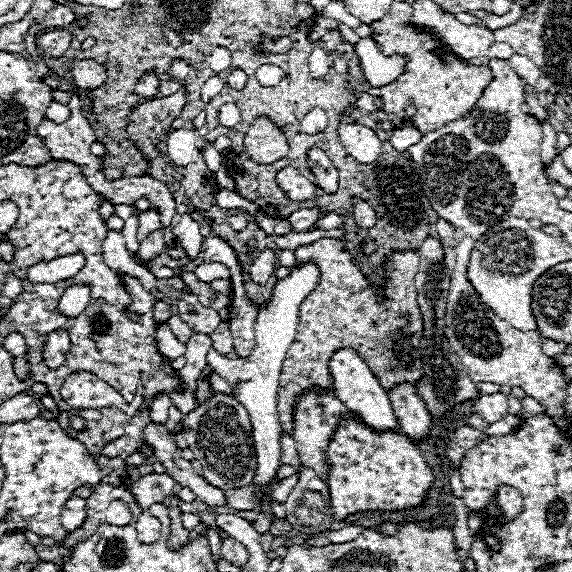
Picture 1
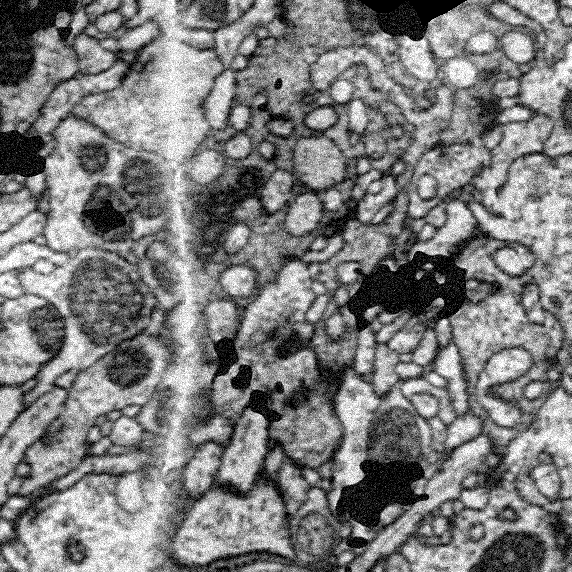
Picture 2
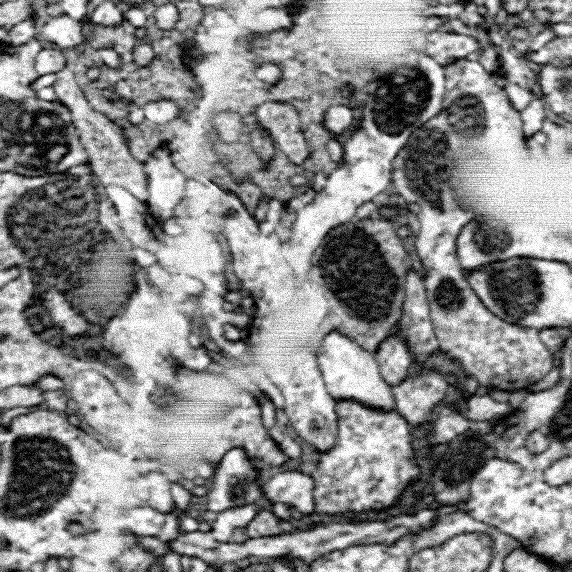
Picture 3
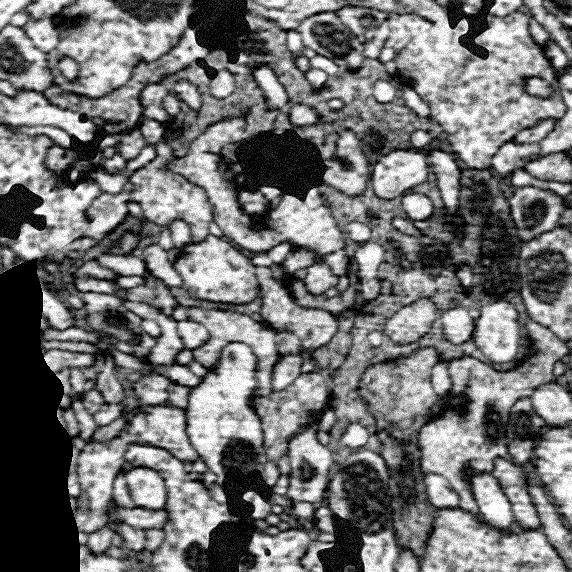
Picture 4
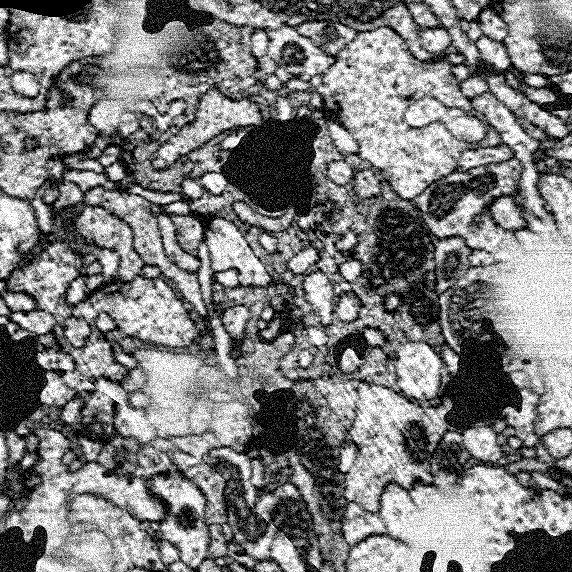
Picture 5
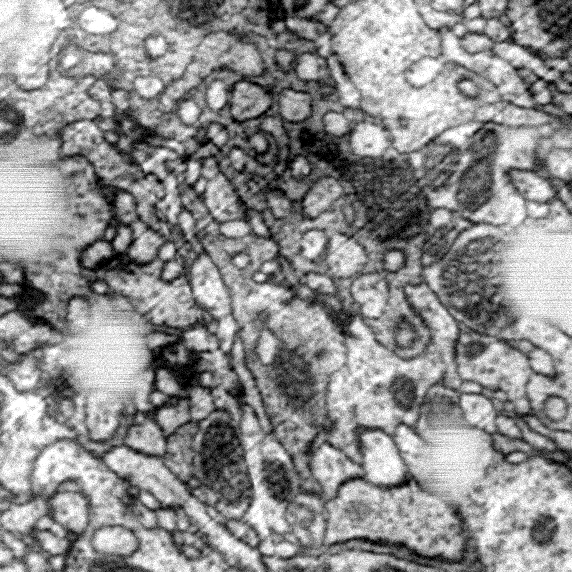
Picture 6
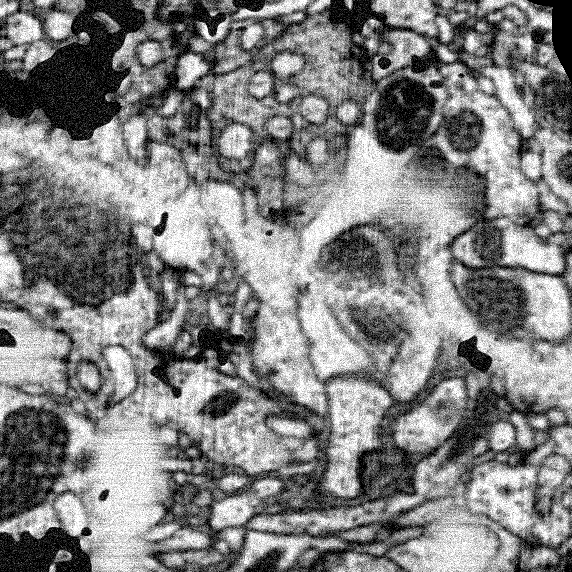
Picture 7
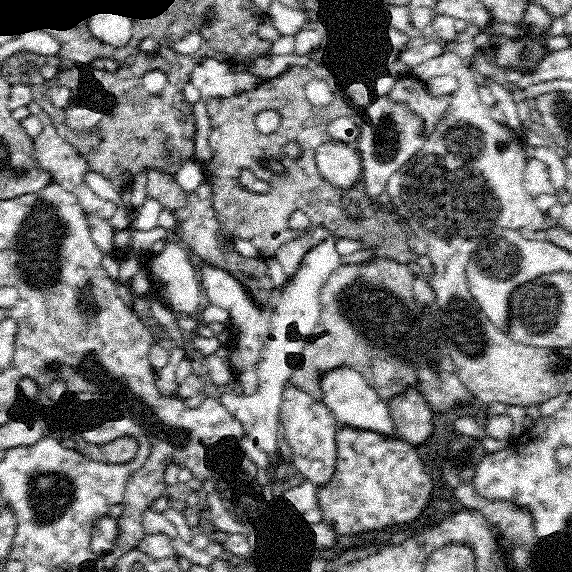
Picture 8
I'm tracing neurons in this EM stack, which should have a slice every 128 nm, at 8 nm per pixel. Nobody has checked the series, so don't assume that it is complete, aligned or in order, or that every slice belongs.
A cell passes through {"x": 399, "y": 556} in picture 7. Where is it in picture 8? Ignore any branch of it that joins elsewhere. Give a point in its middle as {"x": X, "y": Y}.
{"x": 450, "y": 566}

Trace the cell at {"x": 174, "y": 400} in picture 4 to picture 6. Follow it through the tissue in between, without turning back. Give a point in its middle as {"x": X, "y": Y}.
{"x": 146, "y": 437}

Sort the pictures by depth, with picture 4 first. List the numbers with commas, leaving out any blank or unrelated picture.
4, 5, 6, 2, 1, 8, 3, 7

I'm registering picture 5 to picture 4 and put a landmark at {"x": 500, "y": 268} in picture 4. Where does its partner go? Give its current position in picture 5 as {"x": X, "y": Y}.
{"x": 425, "y": 307}

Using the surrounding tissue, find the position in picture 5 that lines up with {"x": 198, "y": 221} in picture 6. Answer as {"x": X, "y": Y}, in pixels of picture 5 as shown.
{"x": 202, "y": 269}

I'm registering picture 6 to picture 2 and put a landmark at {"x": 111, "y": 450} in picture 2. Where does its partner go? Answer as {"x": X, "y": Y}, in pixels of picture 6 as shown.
{"x": 498, "y": 425}

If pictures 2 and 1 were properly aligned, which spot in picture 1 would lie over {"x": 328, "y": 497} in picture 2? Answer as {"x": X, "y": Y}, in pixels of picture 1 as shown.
{"x": 295, "y": 473}

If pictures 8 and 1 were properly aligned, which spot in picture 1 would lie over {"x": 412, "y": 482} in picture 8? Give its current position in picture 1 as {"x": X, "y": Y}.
{"x": 400, "y": 457}

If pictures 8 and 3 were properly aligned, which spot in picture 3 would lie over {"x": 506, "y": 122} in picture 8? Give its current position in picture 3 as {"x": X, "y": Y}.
{"x": 515, "y": 105}

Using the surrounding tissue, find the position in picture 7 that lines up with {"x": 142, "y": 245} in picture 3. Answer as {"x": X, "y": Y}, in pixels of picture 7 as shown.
{"x": 140, "y": 225}

